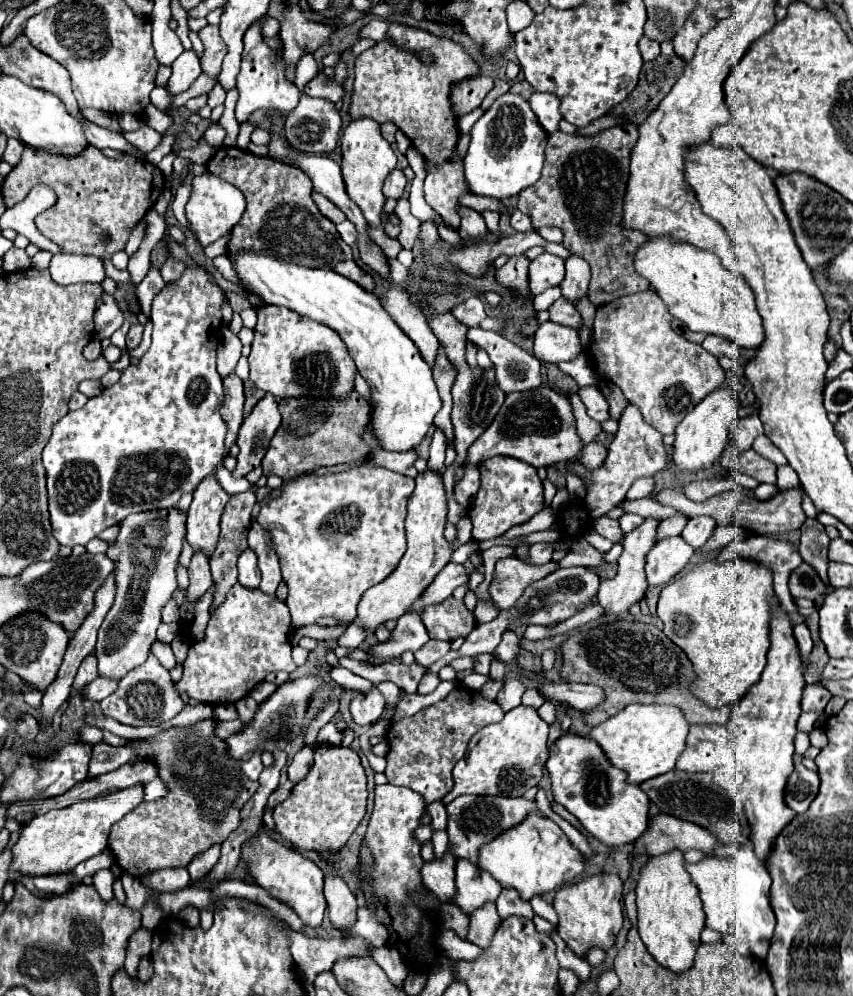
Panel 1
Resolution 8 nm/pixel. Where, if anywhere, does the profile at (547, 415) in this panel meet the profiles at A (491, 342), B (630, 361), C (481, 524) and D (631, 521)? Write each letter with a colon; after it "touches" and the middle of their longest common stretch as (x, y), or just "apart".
A: touches (524, 391)
B: apart
C: touches (511, 457)
D: apart

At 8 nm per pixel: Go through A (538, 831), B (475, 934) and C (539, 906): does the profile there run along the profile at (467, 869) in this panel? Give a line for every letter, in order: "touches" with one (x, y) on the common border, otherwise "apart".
A: touches (490, 874)
B: touches (481, 906)
C: apart

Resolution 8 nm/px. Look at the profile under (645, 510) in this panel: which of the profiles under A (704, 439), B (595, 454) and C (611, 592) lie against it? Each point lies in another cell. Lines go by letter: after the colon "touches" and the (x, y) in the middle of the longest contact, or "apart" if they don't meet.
A: apart
B: apart
C: touches (653, 516)

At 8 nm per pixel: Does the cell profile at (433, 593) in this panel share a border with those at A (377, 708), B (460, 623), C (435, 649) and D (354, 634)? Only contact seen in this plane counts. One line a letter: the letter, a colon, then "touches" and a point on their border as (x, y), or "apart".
A: apart
B: touches (437, 602)
C: apart
D: apart

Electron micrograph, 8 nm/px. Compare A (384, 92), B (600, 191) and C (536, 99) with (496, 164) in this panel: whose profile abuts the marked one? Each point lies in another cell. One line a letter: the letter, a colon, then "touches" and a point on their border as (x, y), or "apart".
A: touches (464, 174)
B: touches (541, 168)
C: touches (536, 117)

